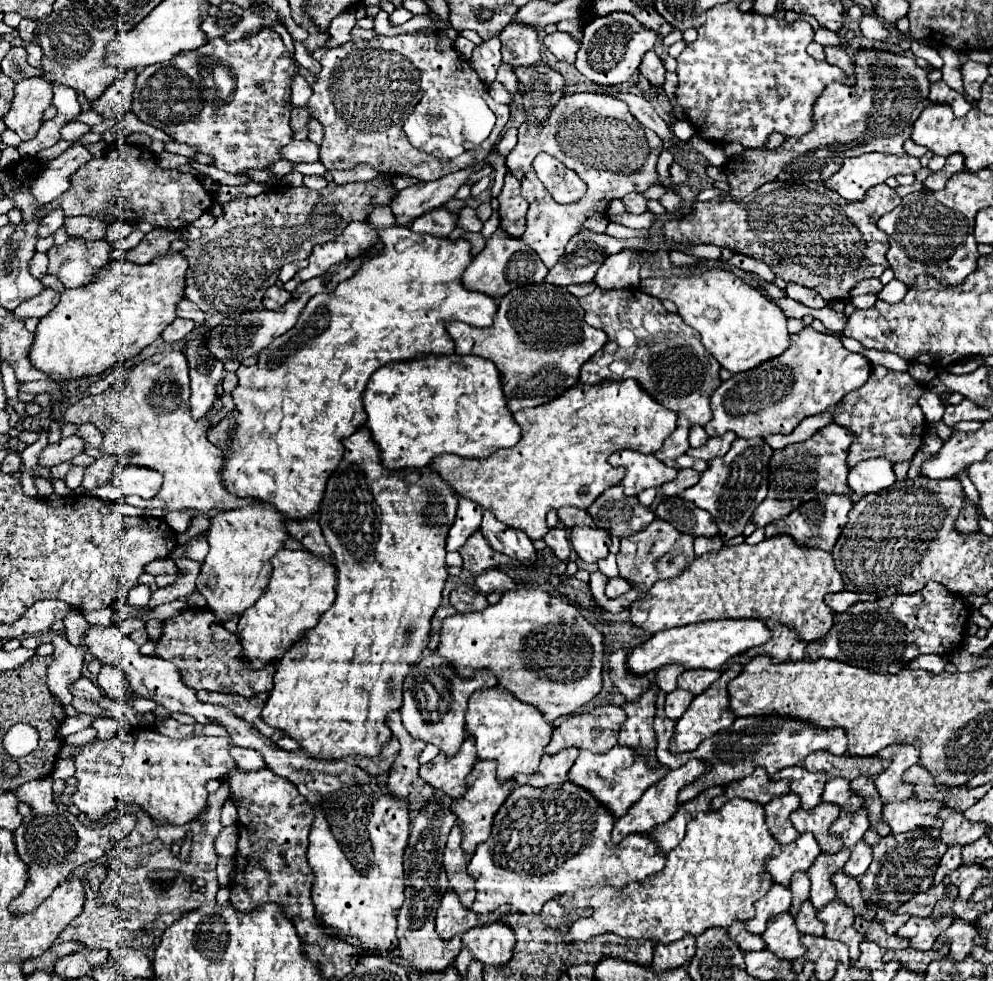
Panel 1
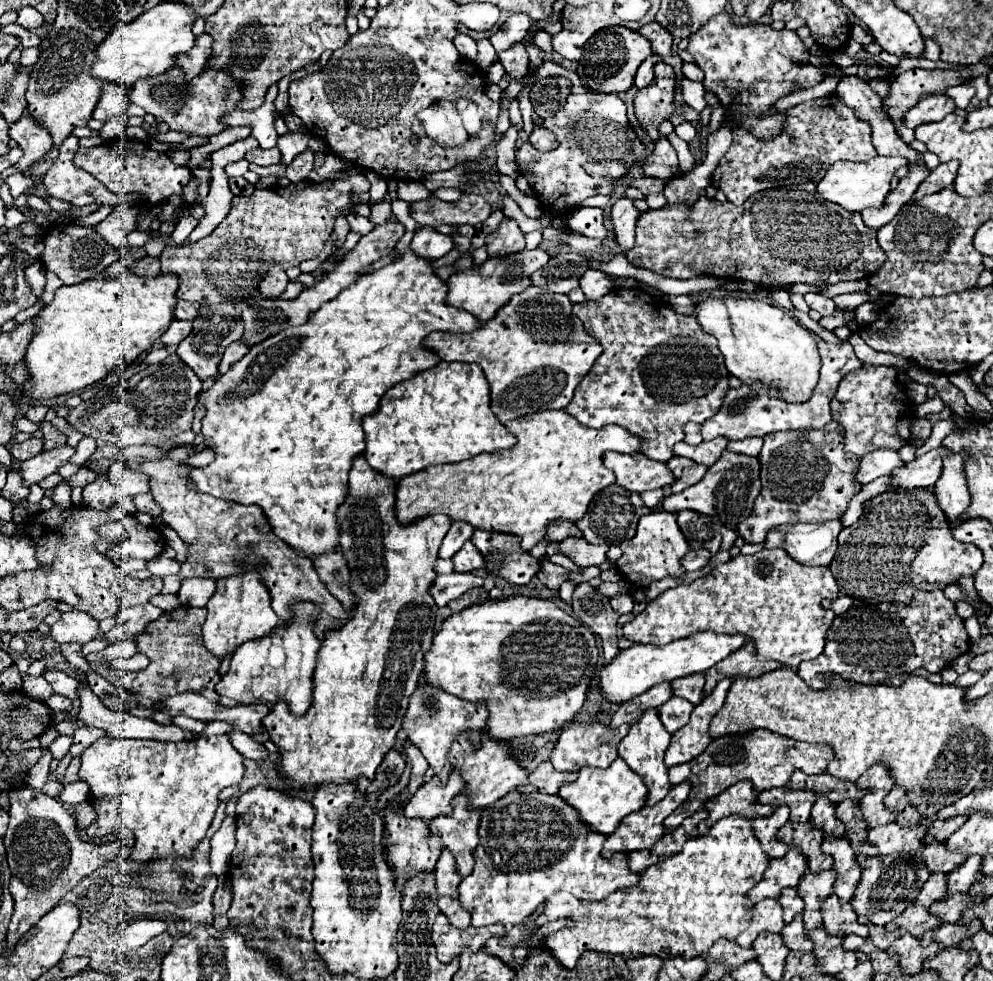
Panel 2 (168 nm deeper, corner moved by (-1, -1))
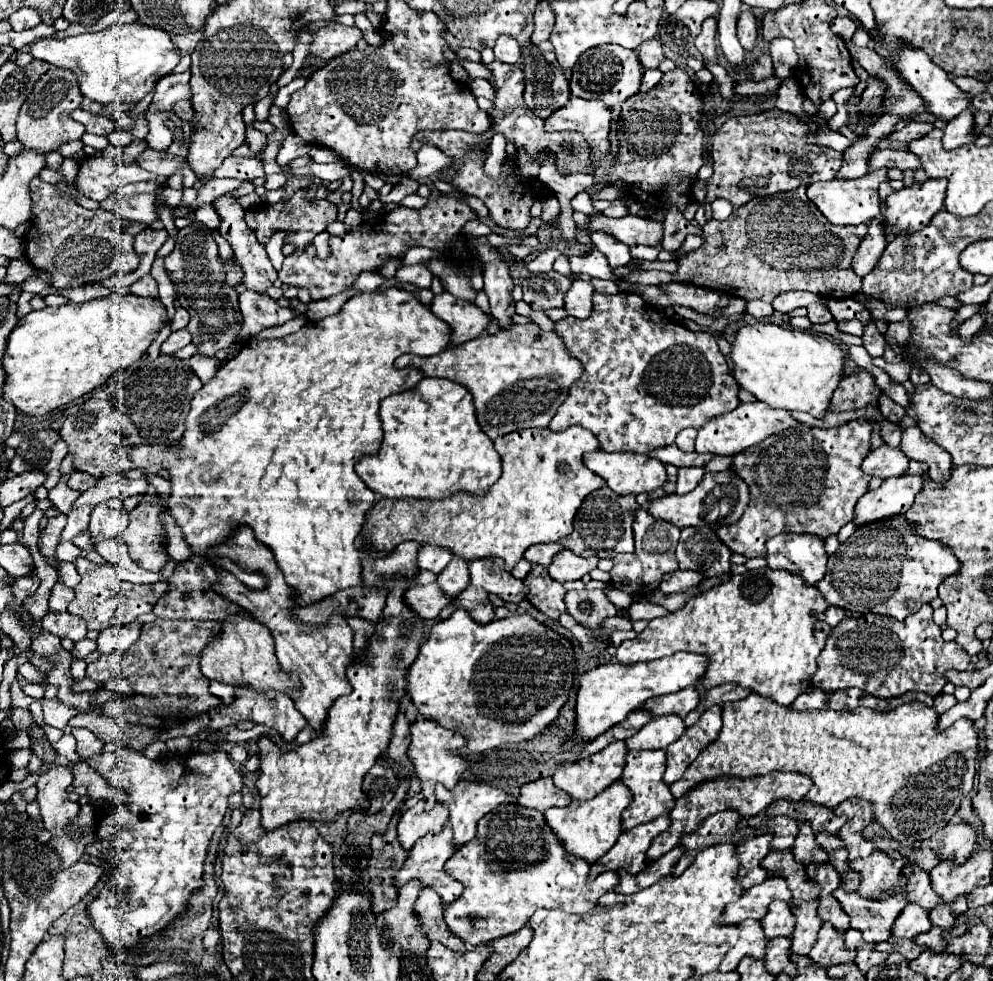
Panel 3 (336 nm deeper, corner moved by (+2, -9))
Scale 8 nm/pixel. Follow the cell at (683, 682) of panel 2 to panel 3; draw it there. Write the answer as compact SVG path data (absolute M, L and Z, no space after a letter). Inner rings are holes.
M694 687L682 689L680 693L670 693L664 697L652 697L650 701L644 701L640 705L640 709L652 713L654 717L660 715L678 715L678 717L686 717L690 711L694 711L698 707L698 691Z

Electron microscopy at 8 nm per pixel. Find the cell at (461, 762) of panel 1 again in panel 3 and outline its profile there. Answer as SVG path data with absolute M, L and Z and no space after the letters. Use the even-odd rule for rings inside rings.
M420 801L412 809L402 813L398 821L398 841L406 851L410 851L420 837L424 837L430 831L440 833L446 823L448 823L448 811L442 805L436 805L430 811L422 811Z

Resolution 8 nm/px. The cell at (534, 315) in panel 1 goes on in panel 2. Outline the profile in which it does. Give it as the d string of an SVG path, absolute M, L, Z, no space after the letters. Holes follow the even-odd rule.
M535 285L511 297L511 301L503 305L503 309L499 309L499 313L491 321L485 321L481 329L475 329L471 333L433 331L425 339L425 347L433 349L445 361L475 361L477 365L481 365L491 385L491 409L501 423L543 409L565 409L573 399L577 383L583 379L585 373L589 373L599 353L603 353L603 345L593 335L589 335L581 319L573 315L573 303L569 301L569 297L563 293L551 293L549 289L541 289Z

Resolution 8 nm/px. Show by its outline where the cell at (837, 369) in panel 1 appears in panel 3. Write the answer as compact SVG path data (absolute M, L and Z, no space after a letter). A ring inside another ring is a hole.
M752 401L752 403L740 403L734 411L730 413L722 413L718 417L712 417L708 423L704 423L698 429L698 437L696 437L696 453L712 453L712 455L736 455L752 445L758 445L760 441L764 441L766 437L780 433L784 429L790 429L798 425L796 419L790 417L788 411L780 411L780 409L772 409L770 405L764 405L760 401Z

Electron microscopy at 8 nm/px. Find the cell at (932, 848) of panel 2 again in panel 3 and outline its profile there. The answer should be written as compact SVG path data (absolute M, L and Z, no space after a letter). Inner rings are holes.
M912 867L910 871L912 873L908 877L908 903L916 903L924 911L932 911L934 907L938 907L940 897L936 897L936 893L932 893L928 873L924 873L916 867Z

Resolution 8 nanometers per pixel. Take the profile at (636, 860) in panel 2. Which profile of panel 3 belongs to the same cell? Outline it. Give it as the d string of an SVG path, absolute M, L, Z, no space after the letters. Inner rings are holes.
M618 873L618 875L620 875L620 883L618 883L618 887L614 887L614 891L616 891L616 893L630 895L630 893L636 893L636 891L638 891L636 877L632 877L630 873Z

